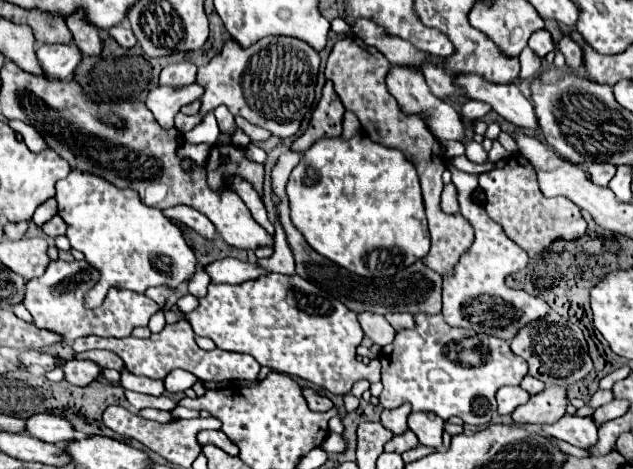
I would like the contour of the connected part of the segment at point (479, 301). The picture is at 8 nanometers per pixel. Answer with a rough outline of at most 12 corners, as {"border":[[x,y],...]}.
{"border":[[445,158],[475,240],[443,276],[449,326],[507,342],[551,308],[505,286],[529,256],[471,200]]}

